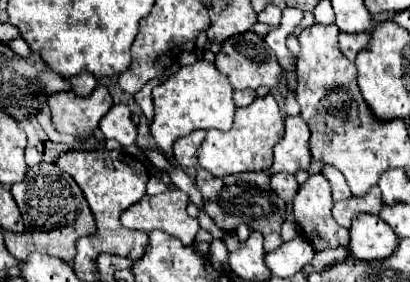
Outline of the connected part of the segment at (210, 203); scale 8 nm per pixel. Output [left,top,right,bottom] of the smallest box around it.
[196,168,286,252]

